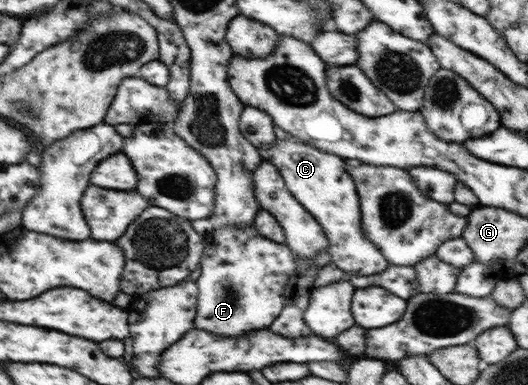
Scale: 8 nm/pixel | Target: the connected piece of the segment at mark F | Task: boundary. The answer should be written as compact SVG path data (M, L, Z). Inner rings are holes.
M253 225L249 227L219 227L205 235L205 247L200 259L201 275L196 280L198 287L194 327L217 333L223 337L241 337L249 331L269 327L281 313L286 302L285 285L295 269L295 254L289 246L275 243L263 237Z

